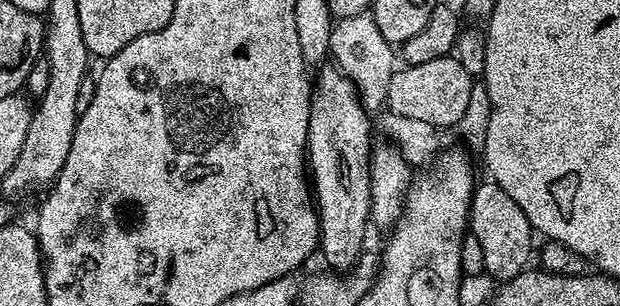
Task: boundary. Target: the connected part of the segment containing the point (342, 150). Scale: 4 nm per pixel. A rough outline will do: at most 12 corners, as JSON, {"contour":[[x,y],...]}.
{"contour":[[325,63],[306,165],[318,249],[348,271],[370,228],[370,114]]}

